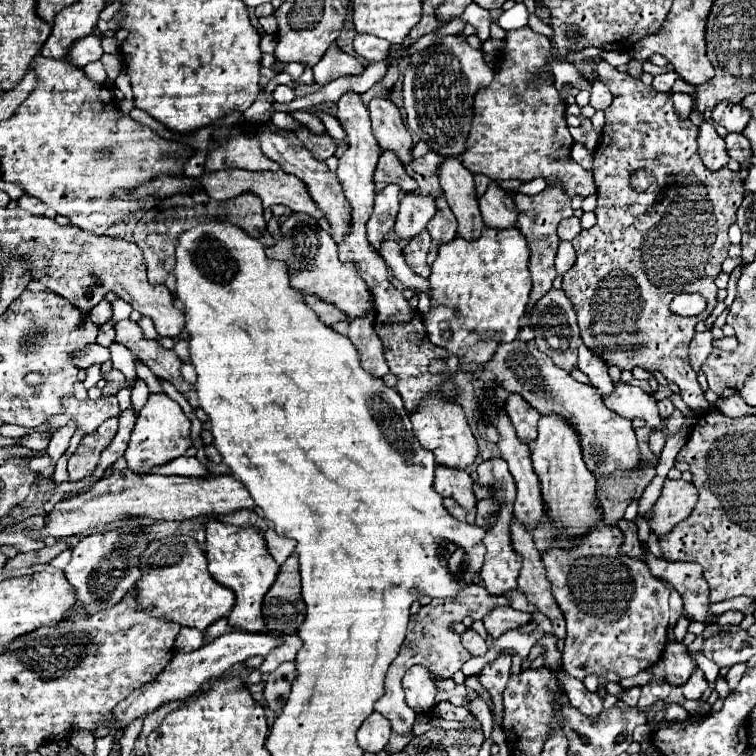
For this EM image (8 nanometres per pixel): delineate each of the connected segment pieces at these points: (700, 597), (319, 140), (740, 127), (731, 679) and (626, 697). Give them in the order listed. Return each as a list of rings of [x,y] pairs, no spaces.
[[[644,549],[644,561],[652,575],[668,581],[684,599],[684,609],[694,621],[708,623],[710,617],[710,599],[708,599],[708,583],[702,577],[702,567],[686,561],[668,561],[658,559],[650,551]]]
[[[300,125],[298,129],[292,131],[292,135],[296,135],[306,145],[306,149],[312,153],[312,157],[318,161],[326,161],[336,151],[336,141],[328,131],[312,133],[306,125]]]
[[[718,103],[718,107],[712,109],[712,119],[730,133],[742,133],[750,121],[750,111],[734,103]]]
[[[739,663],[733,666],[727,673],[726,679],[730,686],[730,692],[735,691],[740,679],[747,669],[747,665],[745,663]]]
[[[630,687],[630,689],[624,689],[622,693],[620,693],[620,699],[624,701],[624,703],[628,703],[628,705],[636,705],[638,703],[638,699],[640,699],[640,693],[642,693],[642,687]]]

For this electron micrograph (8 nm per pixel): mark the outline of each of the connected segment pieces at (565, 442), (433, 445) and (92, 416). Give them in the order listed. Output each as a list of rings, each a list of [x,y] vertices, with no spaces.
[[[540,415],[538,439],[532,451],[532,465],[534,471],[540,475],[542,495],[548,505],[548,517],[556,519],[556,527],[560,529],[558,535],[578,537],[600,523],[596,507],[596,477],[588,471],[584,463],[580,435],[576,427],[562,415]]]
[[[430,391],[420,399],[418,409],[410,413],[410,421],[416,439],[422,443],[422,447],[434,453],[436,465],[450,469],[468,469],[470,465],[474,465],[478,455],[478,443],[470,431],[464,409],[456,401],[444,399],[440,391]]]
[[[116,395],[100,397],[96,401],[92,399],[78,401],[76,397],[62,397],[62,413],[46,419],[46,425],[52,427],[46,433],[52,435],[54,431],[66,427],[70,421],[76,421],[76,427],[84,435],[90,435],[92,431],[98,429],[100,423],[104,423],[110,417],[118,417],[118,415],[120,415],[120,407],[118,407]]]

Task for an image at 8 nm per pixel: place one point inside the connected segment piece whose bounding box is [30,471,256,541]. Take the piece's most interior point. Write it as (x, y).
(120, 495)

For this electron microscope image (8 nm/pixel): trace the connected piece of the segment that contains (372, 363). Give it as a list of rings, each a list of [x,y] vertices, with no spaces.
[[[370,309],[368,315],[350,321],[348,337],[358,347],[366,371],[372,371],[372,375],[378,377],[384,377],[390,371],[384,359],[384,345],[378,341],[378,333],[374,331],[374,309]]]

